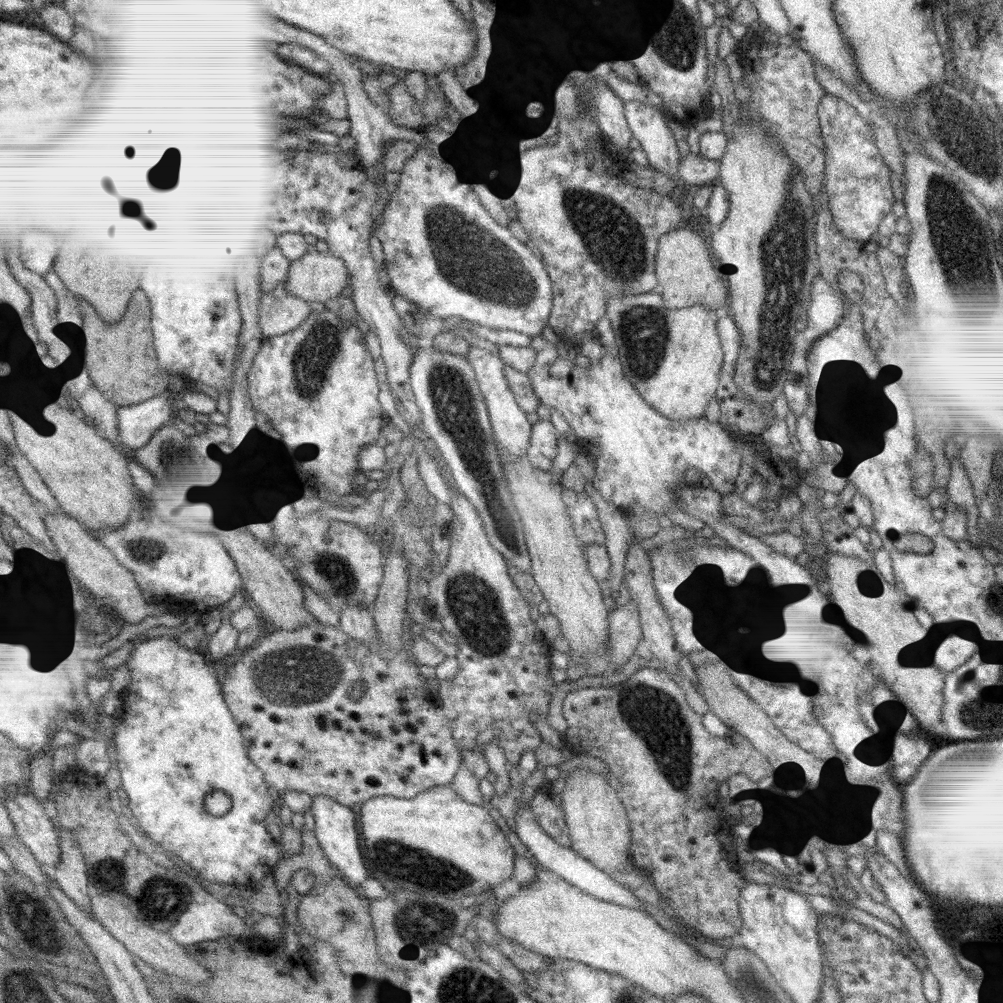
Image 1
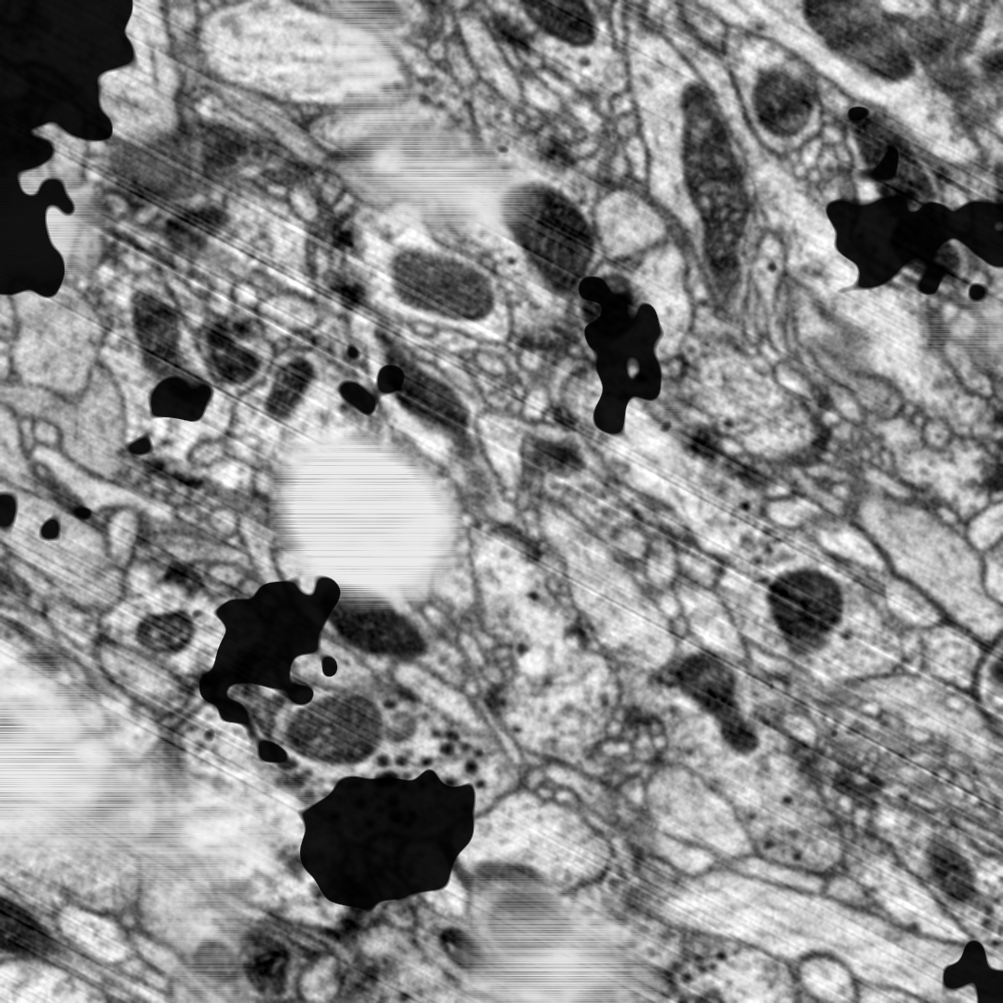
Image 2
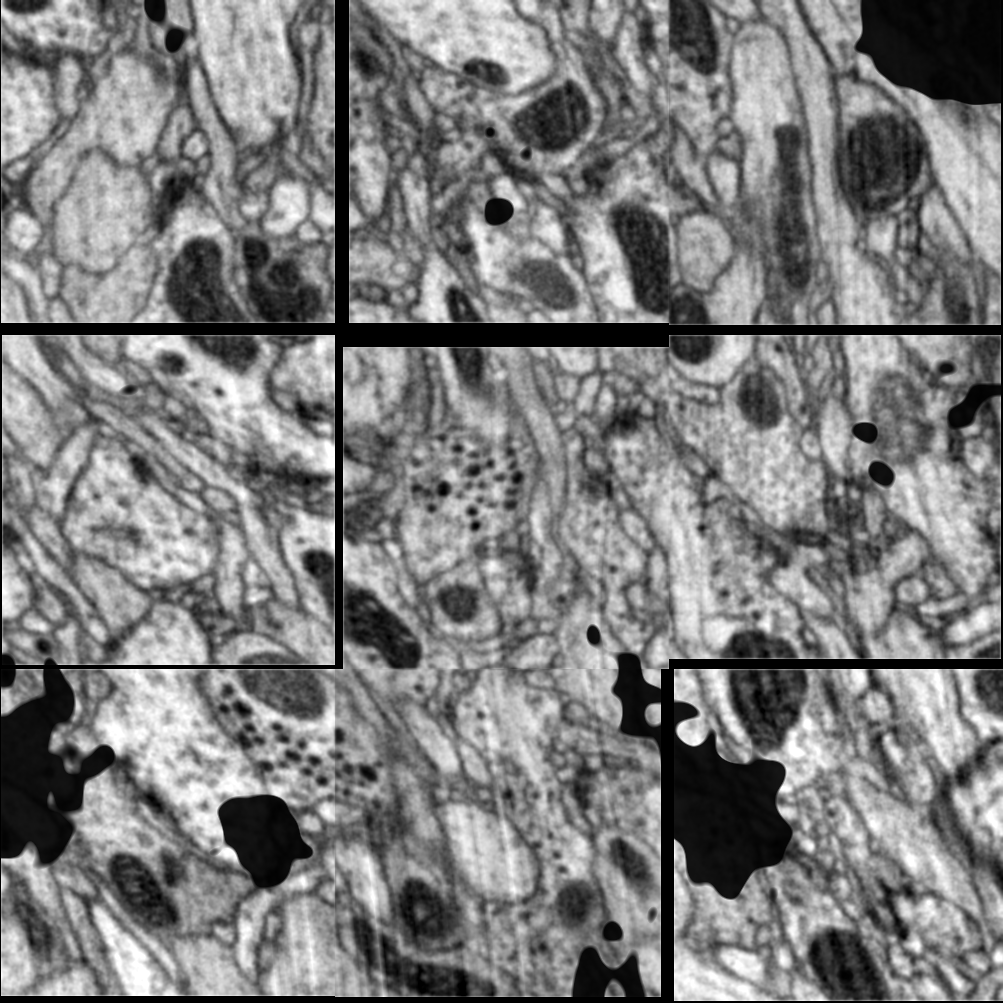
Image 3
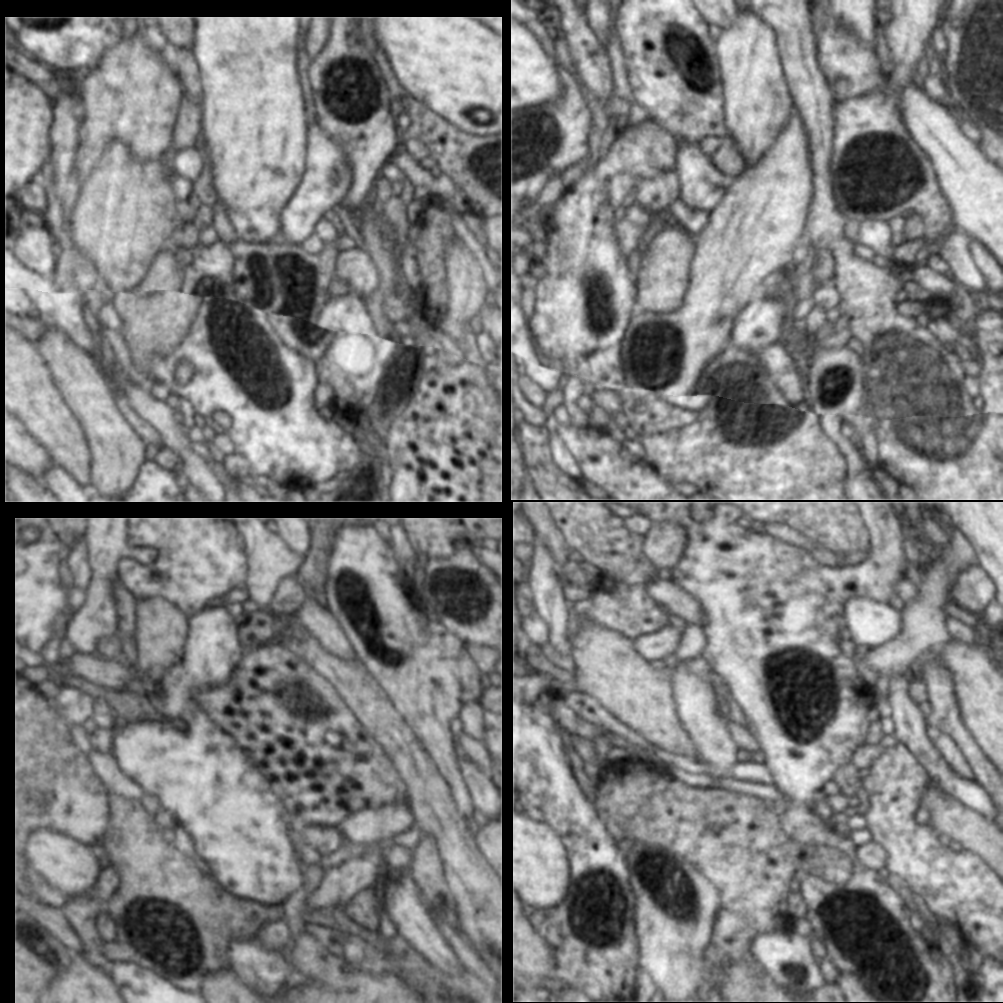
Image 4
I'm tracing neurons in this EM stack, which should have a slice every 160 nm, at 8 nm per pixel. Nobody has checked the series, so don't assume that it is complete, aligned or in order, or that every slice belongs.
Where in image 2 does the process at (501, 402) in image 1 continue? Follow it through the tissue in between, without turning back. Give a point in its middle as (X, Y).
(501, 436)

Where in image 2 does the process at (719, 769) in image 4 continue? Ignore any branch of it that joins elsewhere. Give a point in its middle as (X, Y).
(708, 620)

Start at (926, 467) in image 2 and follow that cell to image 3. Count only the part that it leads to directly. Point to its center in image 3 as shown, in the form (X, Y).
(932, 571)

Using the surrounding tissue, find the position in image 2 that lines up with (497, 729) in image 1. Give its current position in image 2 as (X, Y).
(550, 724)

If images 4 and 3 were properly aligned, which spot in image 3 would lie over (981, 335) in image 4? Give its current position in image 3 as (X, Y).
(969, 364)

